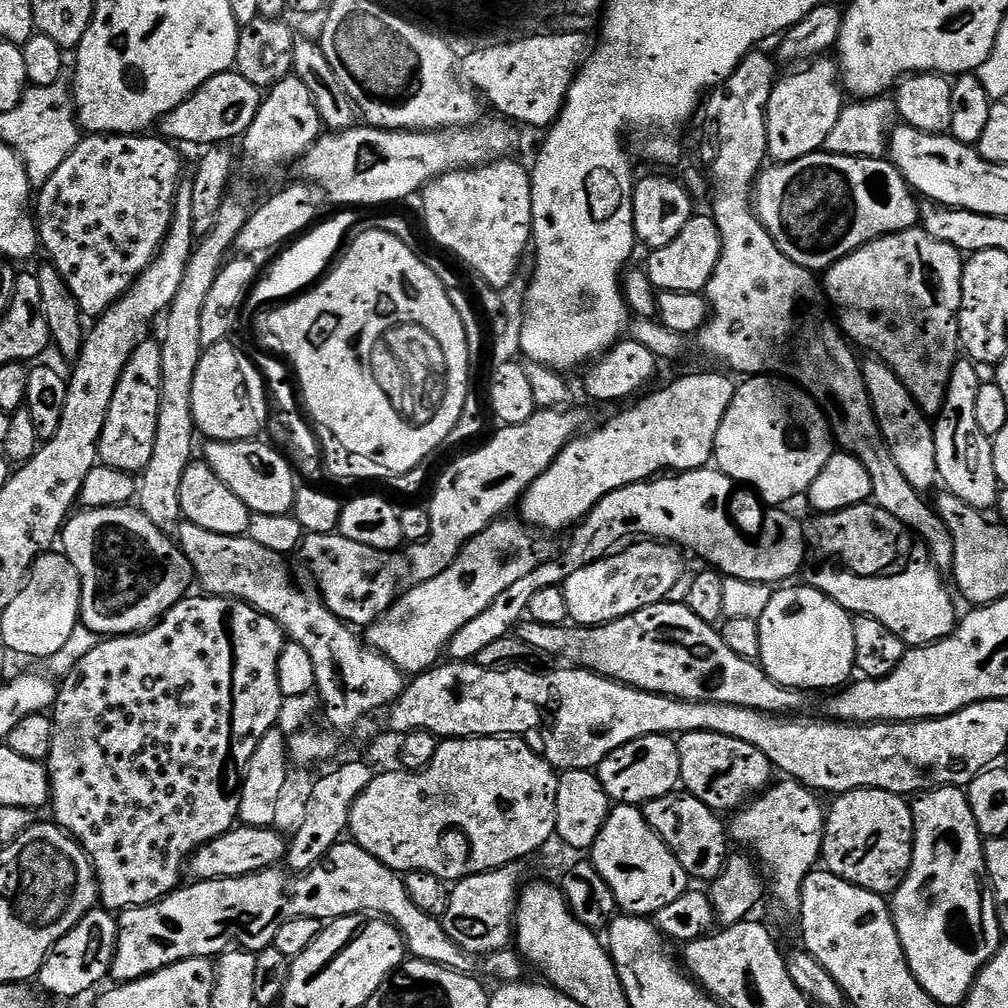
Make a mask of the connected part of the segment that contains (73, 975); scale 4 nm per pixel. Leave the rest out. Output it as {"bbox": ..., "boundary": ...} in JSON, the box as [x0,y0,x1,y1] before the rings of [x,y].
{"bbox":[38,907,119,996],"boundary":[[[103,907],[93,908],[50,950],[46,962],[42,962],[38,984],[54,996],[80,996],[90,991],[95,984],[109,979],[119,938],[117,917]]]}

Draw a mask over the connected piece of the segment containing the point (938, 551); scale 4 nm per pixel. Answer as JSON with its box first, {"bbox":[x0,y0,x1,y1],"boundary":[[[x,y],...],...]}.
{"bbox":[698,50,956,565],"boundary":[[[764,50],[749,52],[746,59],[734,70],[734,74],[730,74],[730,78],[726,78],[707,93],[702,104],[704,156],[712,160],[710,188],[711,191],[712,188],[716,191],[710,215],[715,220],[718,234],[722,238],[722,254],[718,258],[718,266],[714,266],[714,274],[710,282],[703,290],[710,315],[698,333],[700,348],[710,359],[725,364],[720,366],[725,369],[733,368],[728,370],[733,373],[741,372],[741,377],[744,378],[773,376],[787,378],[789,381],[797,380],[792,382],[799,385],[820,405],[835,443],[843,451],[858,458],[862,466],[866,466],[866,474],[870,474],[872,483],[872,500],[876,507],[886,510],[886,514],[894,514],[898,522],[902,522],[905,528],[909,528],[919,540],[923,540],[928,551],[941,565],[953,563],[956,548],[952,544],[946,526],[940,521],[935,507],[930,506],[929,501],[927,504],[924,501],[927,499],[918,490],[914,490],[910,482],[906,482],[902,470],[898,470],[898,465],[894,462],[894,454],[890,454],[882,438],[880,423],[876,421],[874,406],[866,390],[861,361],[859,359],[856,361],[857,353],[853,345],[841,332],[839,323],[830,315],[821,281],[817,277],[815,280],[812,277],[815,275],[809,269],[798,266],[798,262],[786,258],[786,254],[778,250],[774,238],[770,238],[766,226],[762,226],[762,222],[756,217],[754,181],[769,159],[766,118],[770,94],[778,79],[777,61],[769,53],[768,57],[766,53],[760,51]]]}

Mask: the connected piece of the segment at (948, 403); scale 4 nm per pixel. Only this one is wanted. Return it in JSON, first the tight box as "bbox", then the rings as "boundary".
{"bbox":[935,358,1002,510],"boundary":[[[967,358],[957,359],[950,374],[944,405],[940,415],[935,417],[936,453],[938,454],[939,483],[953,492],[962,502],[981,510],[995,509],[1002,491],[994,474],[992,442],[982,434],[976,418],[978,390],[982,383],[981,369]]]}

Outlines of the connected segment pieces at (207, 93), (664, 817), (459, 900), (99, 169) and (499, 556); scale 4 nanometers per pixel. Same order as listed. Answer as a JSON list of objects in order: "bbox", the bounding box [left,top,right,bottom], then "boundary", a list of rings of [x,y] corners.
[{"bbox":[158,72,261,146],"boundary":[[[223,72],[210,78],[196,93],[186,98],[186,102],[182,102],[170,114],[166,114],[158,125],[159,135],[171,138],[181,145],[220,146],[225,142],[232,142],[228,140],[239,141],[248,131],[250,122],[254,122],[261,99],[261,89],[246,82],[246,78],[242,78],[240,72]]]},{"bbox":[643,790,730,882],"boundary":[[[677,790],[671,796],[663,796],[643,805],[646,822],[662,838],[664,845],[678,858],[682,870],[693,881],[711,882],[719,876],[730,855],[730,832],[721,817],[706,802]]]},{"bbox":[442,867,521,954],"boundary":[[[511,867],[496,868],[493,872],[474,874],[473,876],[467,876],[464,880],[455,881],[450,894],[450,910],[446,910],[442,923],[449,938],[465,952],[469,954],[475,954],[475,952],[491,954],[509,947],[514,936],[514,917],[518,903],[518,889],[521,887],[519,874],[512,871],[516,870]]]},{"bbox":[34,134,184,318],"boundary":[[[88,134],[78,142],[74,154],[70,154],[70,158],[66,158],[66,162],[62,162],[62,166],[58,166],[58,170],[54,170],[54,178],[50,178],[50,182],[46,182],[38,189],[38,195],[34,200],[34,215],[38,221],[43,251],[48,251],[47,259],[60,271],[66,286],[70,286],[70,294],[78,302],[81,313],[85,317],[99,318],[103,316],[104,312],[111,308],[125,292],[132,289],[132,283],[152,265],[152,259],[160,253],[162,242],[170,230],[172,212],[176,209],[176,192],[180,188],[182,179],[180,171],[183,170],[184,164],[180,161],[179,150],[181,151],[175,143],[169,142],[156,134],[133,134],[130,136]]]},{"bbox":[366,518,545,674],"boundary":[[[504,518],[489,524],[484,532],[478,533],[473,540],[468,541],[456,561],[446,570],[442,570],[438,578],[417,583],[412,586],[416,588],[410,589],[409,592],[407,589],[386,616],[380,617],[376,623],[366,629],[367,643],[377,652],[382,652],[386,658],[390,658],[390,662],[397,664],[405,674],[419,674],[428,671],[429,668],[437,667],[447,653],[448,644],[458,634],[458,630],[466,626],[466,622],[474,622],[474,618],[478,618],[482,610],[491,606],[494,598],[498,598],[498,594],[510,590],[514,582],[526,578],[530,570],[534,570],[542,563],[542,557],[545,555],[543,542],[535,540],[531,536],[533,533],[523,523],[508,519]]]}]

